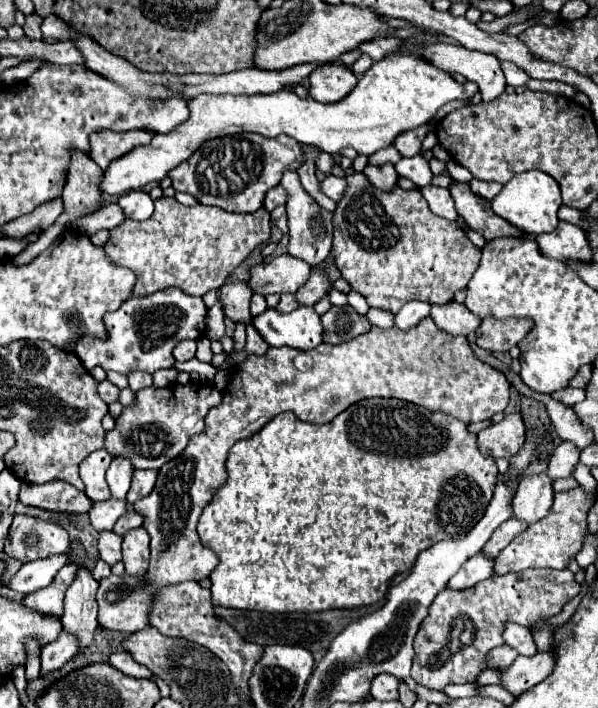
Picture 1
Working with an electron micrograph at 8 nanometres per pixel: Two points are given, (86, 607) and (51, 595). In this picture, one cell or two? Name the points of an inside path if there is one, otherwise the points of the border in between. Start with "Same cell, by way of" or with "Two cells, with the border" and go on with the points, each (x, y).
Two cells, with the border (60, 618), (63, 616), (65, 591), (71, 586), (71, 583), (74, 583), (81, 567)

